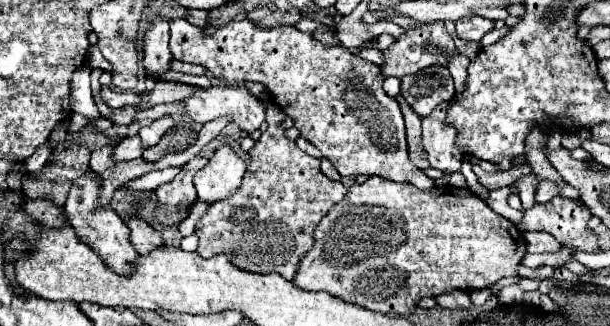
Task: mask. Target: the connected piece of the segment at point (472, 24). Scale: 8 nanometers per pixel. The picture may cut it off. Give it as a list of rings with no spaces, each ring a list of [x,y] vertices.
[[[472,16],[472,18],[464,18],[464,20],[456,22],[458,38],[468,40],[468,42],[478,42],[492,28],[494,28],[492,22],[486,18],[480,18],[480,16]]]

